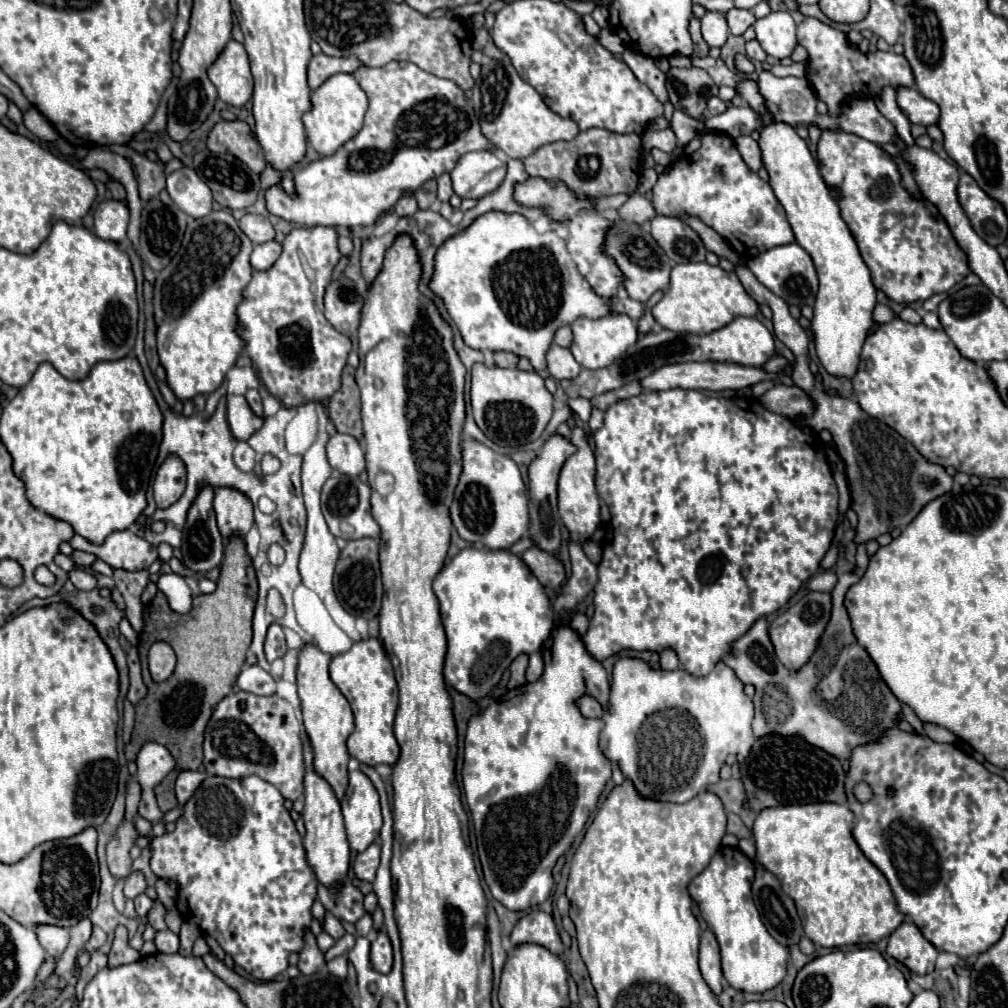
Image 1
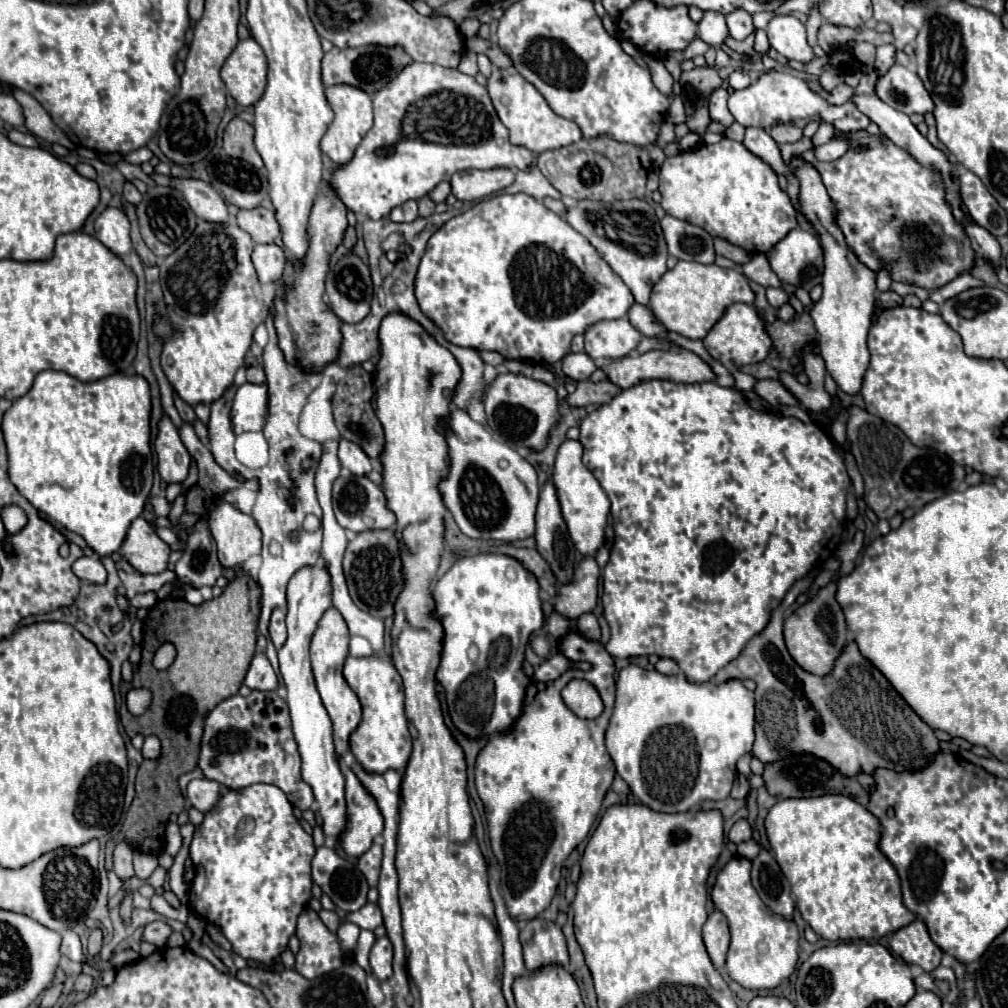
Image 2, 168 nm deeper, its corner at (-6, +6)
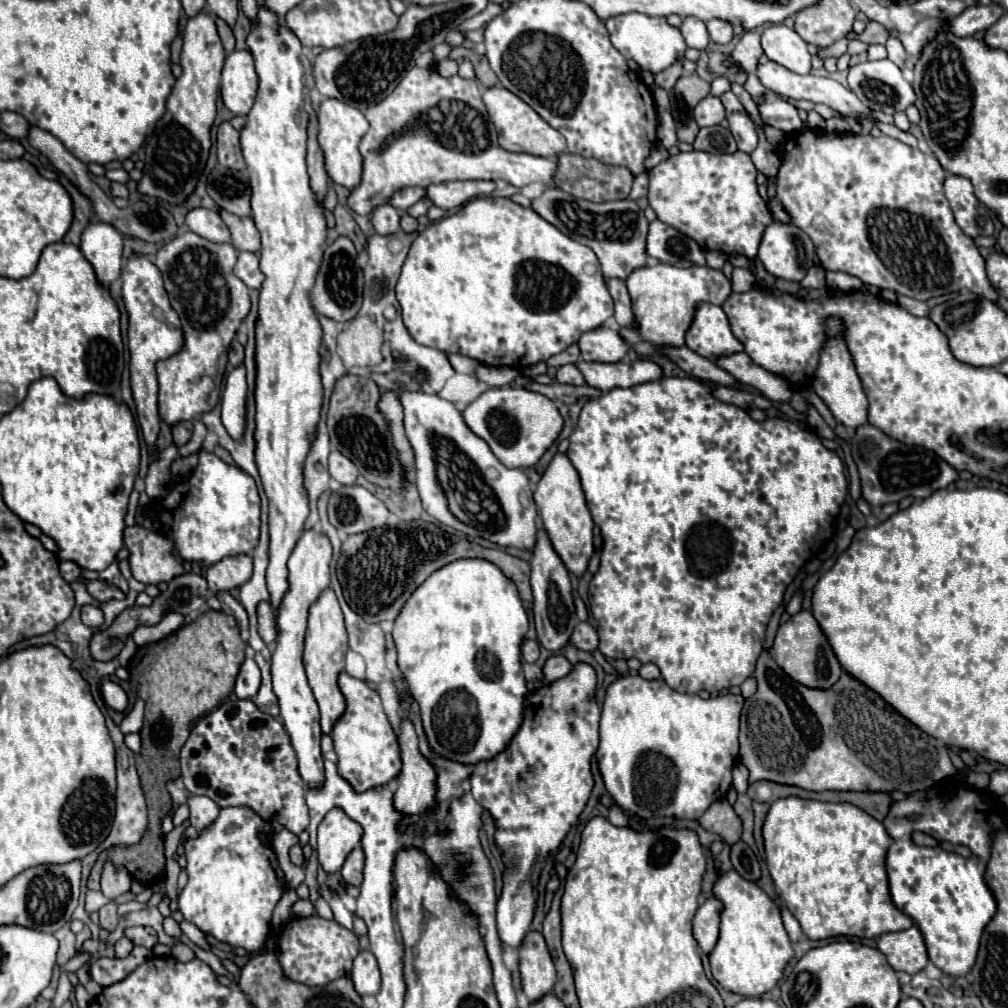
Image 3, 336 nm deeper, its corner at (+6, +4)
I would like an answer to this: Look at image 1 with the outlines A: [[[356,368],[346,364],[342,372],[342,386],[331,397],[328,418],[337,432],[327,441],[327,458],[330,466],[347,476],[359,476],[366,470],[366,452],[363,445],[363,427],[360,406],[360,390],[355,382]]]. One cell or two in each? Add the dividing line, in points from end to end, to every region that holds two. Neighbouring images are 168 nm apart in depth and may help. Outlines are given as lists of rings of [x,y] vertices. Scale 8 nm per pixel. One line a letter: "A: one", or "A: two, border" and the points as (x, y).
A: two, border (337, 432), (348, 433), (362, 442)

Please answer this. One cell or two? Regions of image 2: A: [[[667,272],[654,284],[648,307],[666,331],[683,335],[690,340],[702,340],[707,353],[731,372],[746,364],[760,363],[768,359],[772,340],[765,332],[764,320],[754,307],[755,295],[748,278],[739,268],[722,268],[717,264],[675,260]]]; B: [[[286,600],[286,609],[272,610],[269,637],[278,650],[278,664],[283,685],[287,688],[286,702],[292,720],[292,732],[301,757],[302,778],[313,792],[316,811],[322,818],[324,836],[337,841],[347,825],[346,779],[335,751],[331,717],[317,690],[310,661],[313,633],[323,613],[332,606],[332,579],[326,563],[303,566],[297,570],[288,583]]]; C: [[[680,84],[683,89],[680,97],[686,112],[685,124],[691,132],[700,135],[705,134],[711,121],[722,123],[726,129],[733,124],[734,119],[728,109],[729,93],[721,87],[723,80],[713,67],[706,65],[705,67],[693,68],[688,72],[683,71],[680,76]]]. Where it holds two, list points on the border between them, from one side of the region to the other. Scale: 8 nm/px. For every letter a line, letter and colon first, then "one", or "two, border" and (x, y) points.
A: two, border (753, 305), (741, 302), (731, 303), (702, 339)
B: two, border (286, 609), (285, 627), (287, 637), (278, 650)
C: two, border (720, 87), (708, 98), (707, 108), (711, 120)

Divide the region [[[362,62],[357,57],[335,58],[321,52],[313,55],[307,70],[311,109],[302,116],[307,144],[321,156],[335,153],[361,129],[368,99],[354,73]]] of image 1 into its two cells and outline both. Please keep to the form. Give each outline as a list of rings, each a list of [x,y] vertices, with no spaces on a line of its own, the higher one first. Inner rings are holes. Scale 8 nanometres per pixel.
[[[323,52],[315,56],[313,55],[307,70],[309,89],[310,91],[317,90],[325,80],[339,72],[354,75],[361,65],[362,62],[357,60],[357,57],[335,58],[326,56]]]
[[[339,72],[325,80],[317,90],[310,91],[311,109],[302,116],[307,144],[321,156],[335,153],[361,129],[368,99],[355,75]]]

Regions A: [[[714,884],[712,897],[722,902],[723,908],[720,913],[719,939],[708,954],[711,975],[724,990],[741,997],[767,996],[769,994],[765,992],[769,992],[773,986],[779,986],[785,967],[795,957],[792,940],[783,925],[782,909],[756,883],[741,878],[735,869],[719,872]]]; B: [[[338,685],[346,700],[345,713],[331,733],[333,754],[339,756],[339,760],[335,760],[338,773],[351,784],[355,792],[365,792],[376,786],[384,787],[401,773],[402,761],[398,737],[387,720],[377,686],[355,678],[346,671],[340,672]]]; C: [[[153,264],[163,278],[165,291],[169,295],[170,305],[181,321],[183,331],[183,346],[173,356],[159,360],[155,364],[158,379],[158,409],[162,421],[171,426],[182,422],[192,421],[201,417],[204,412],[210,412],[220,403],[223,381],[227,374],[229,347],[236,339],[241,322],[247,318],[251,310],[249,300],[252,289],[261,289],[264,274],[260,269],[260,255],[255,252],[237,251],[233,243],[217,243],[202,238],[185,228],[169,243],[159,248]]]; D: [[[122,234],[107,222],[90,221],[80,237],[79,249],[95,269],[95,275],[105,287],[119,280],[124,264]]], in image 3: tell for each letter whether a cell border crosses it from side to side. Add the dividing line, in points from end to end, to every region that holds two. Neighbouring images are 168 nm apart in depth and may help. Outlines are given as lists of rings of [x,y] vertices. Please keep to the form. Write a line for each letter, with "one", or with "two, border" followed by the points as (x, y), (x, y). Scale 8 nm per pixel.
A: one
B: one
C: two, border (238, 251), (233, 272), (250, 290)
D: one

